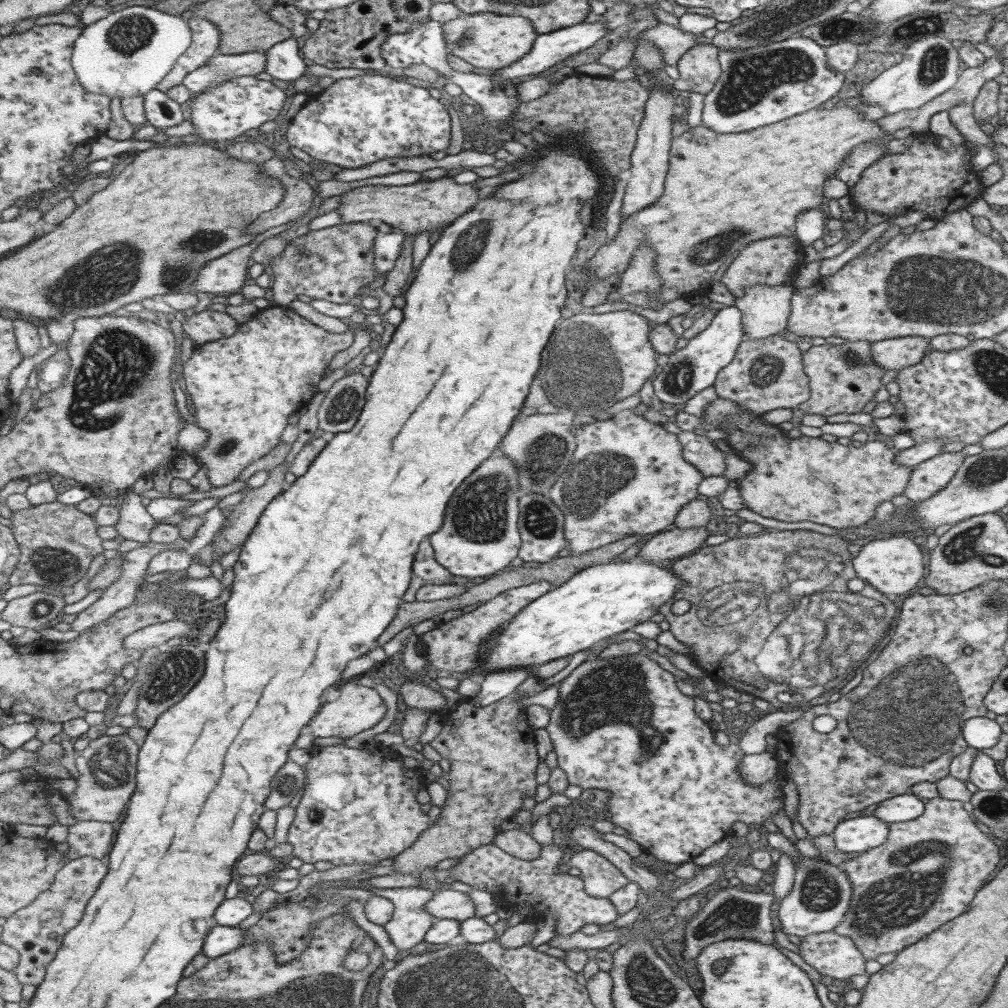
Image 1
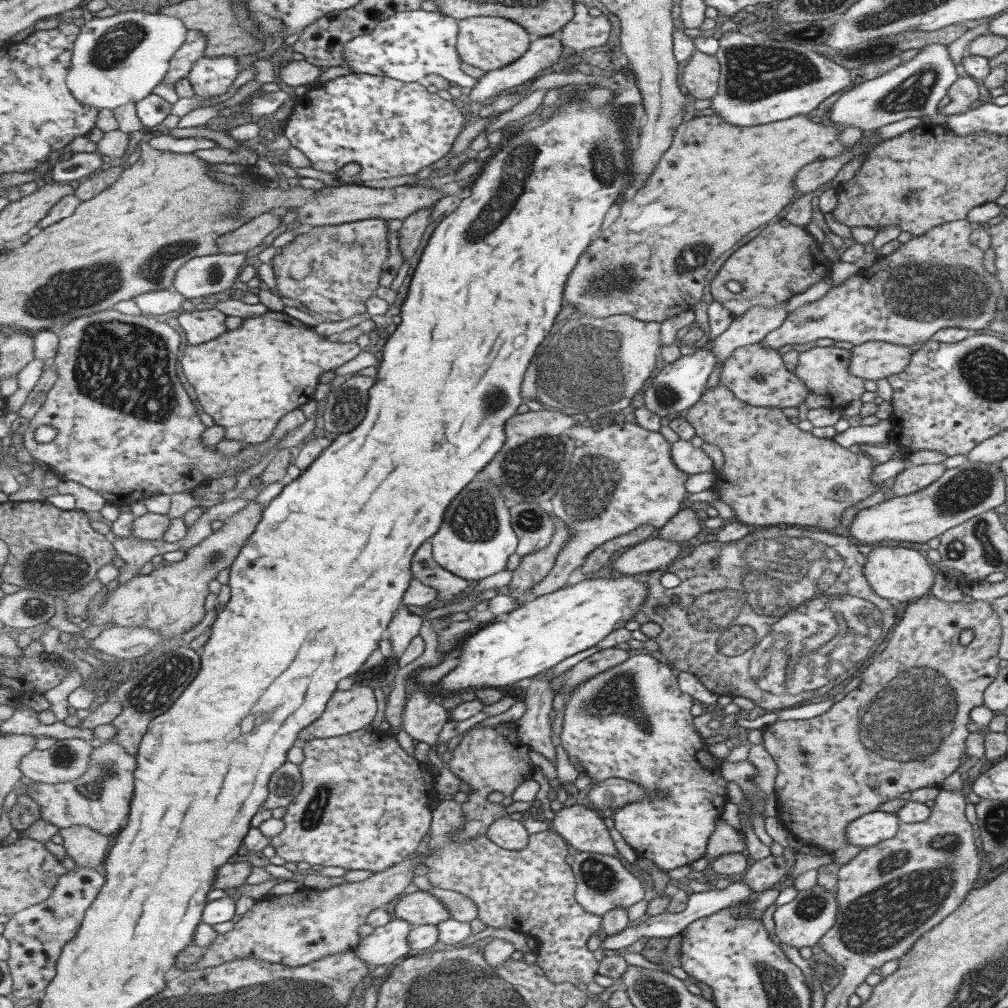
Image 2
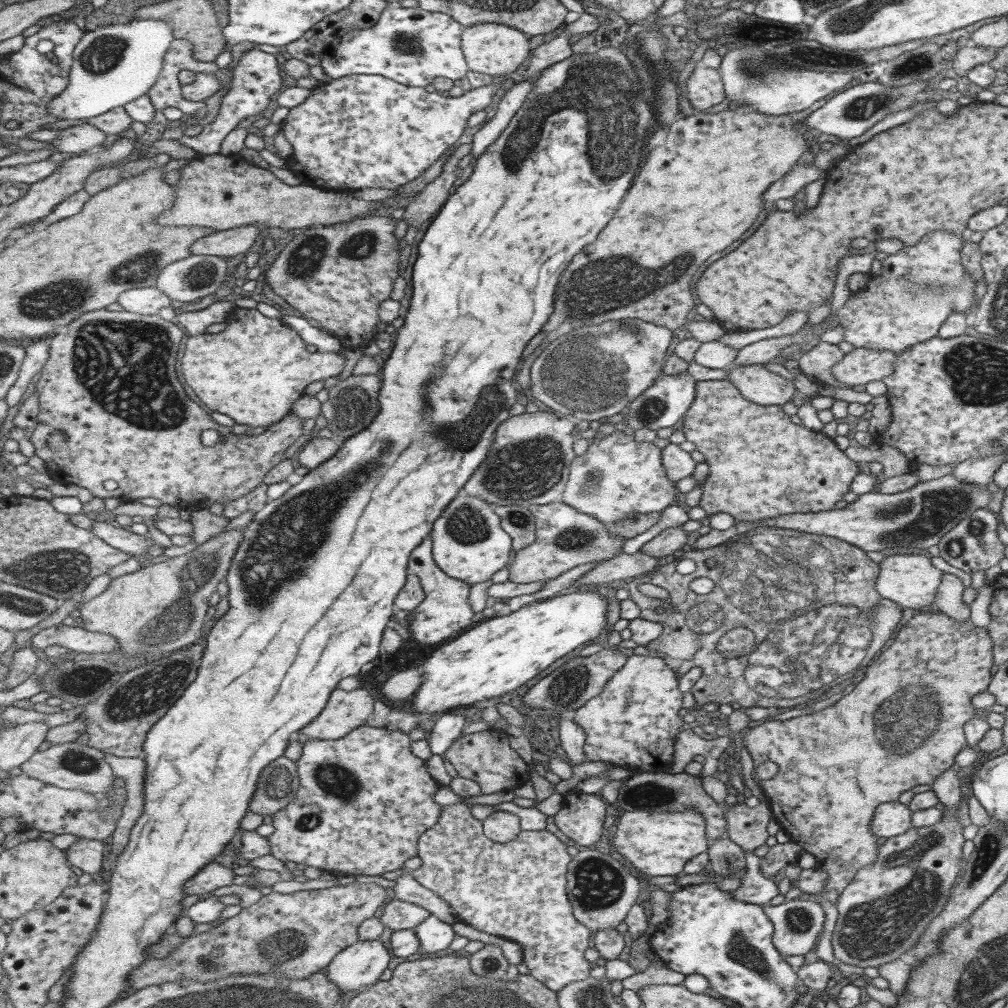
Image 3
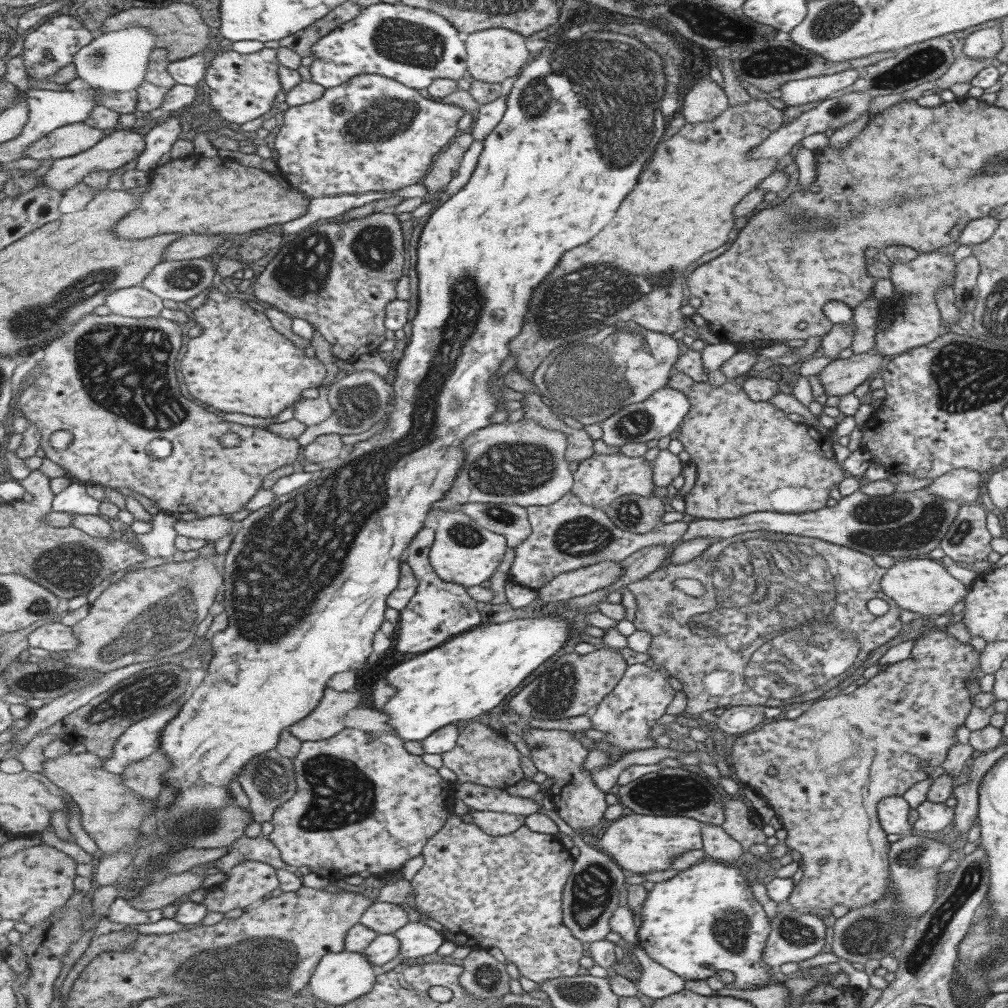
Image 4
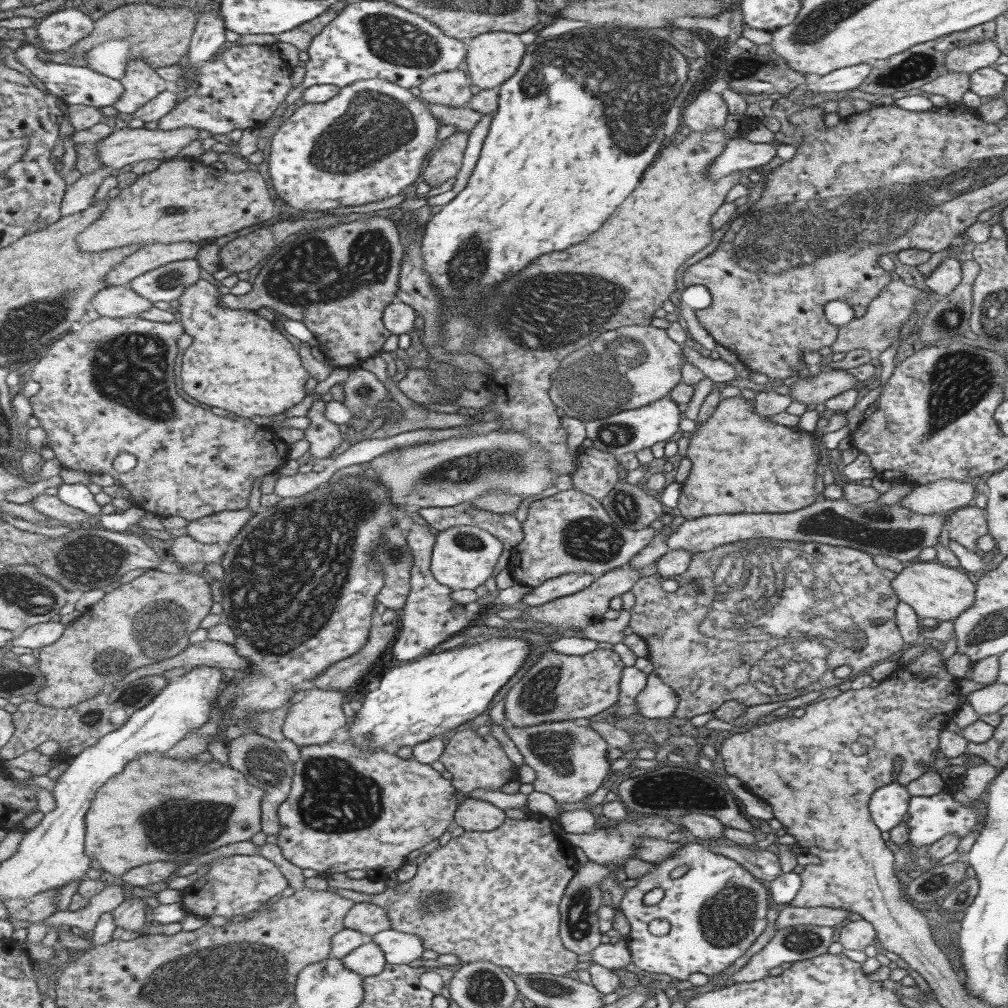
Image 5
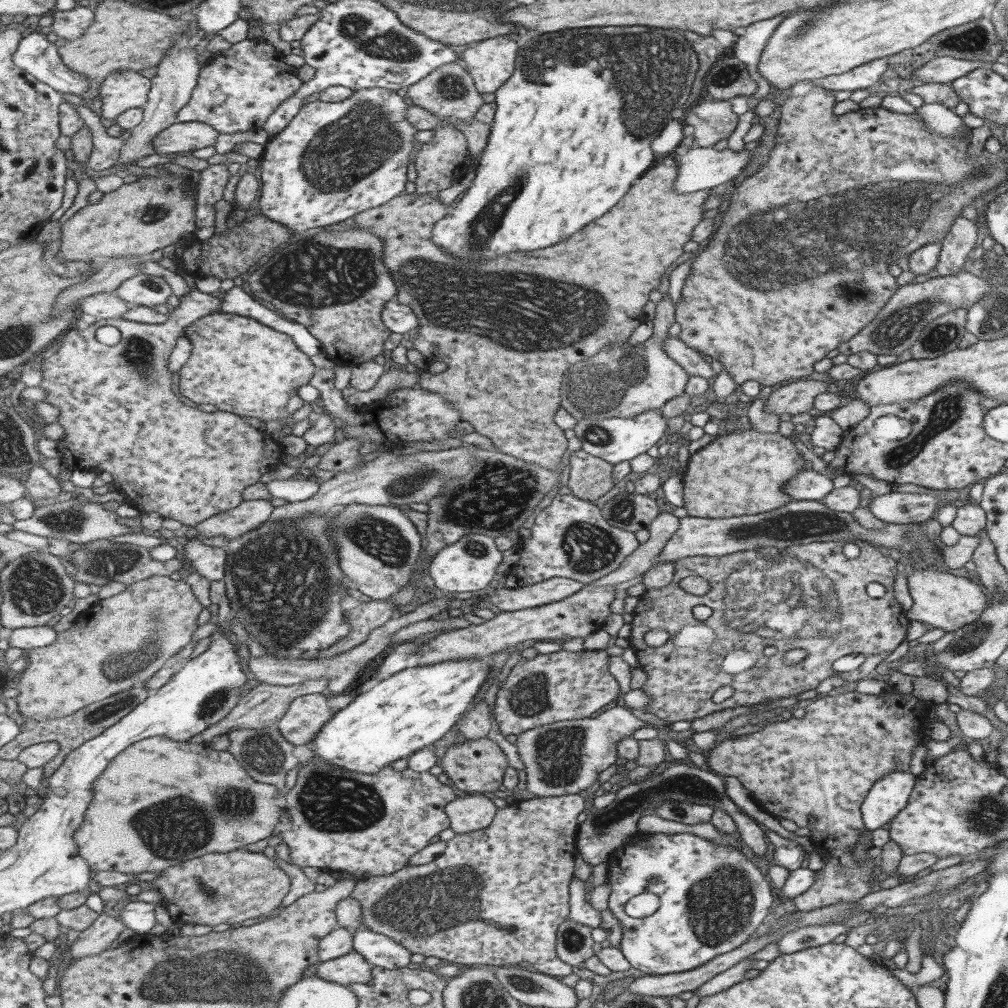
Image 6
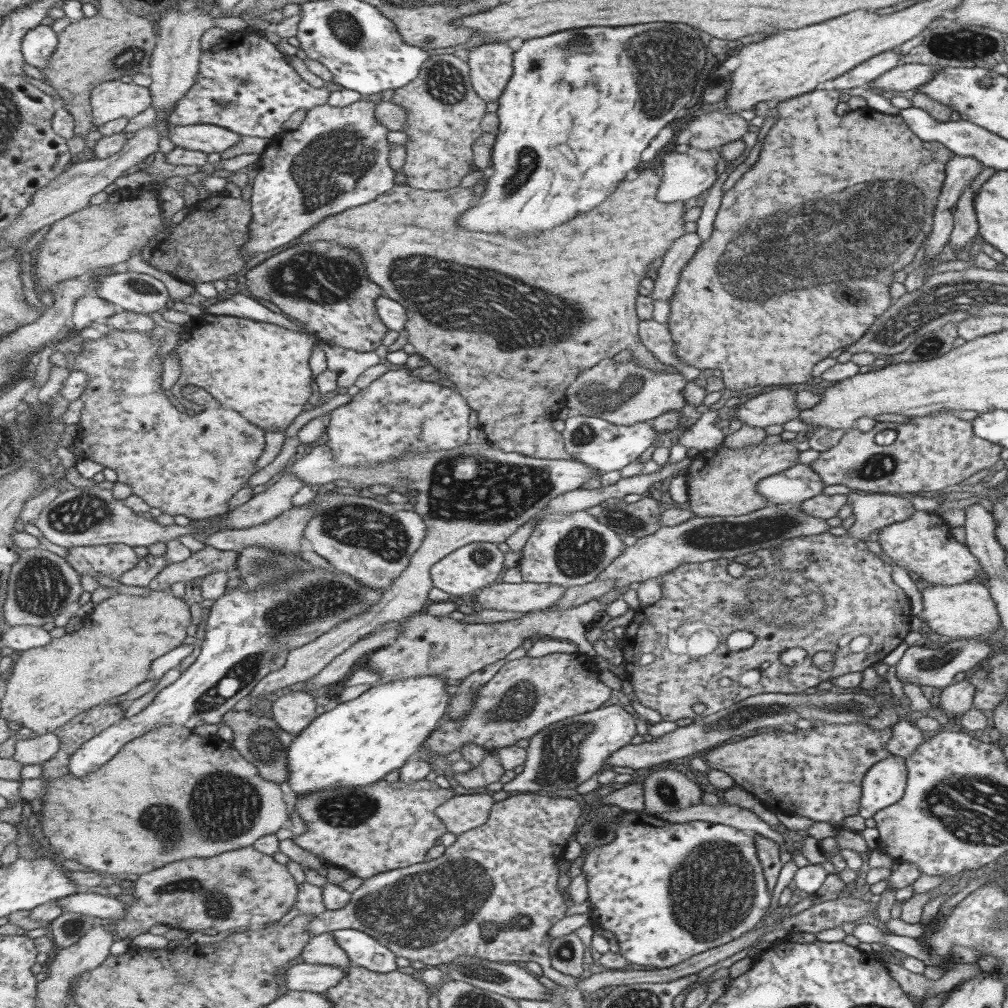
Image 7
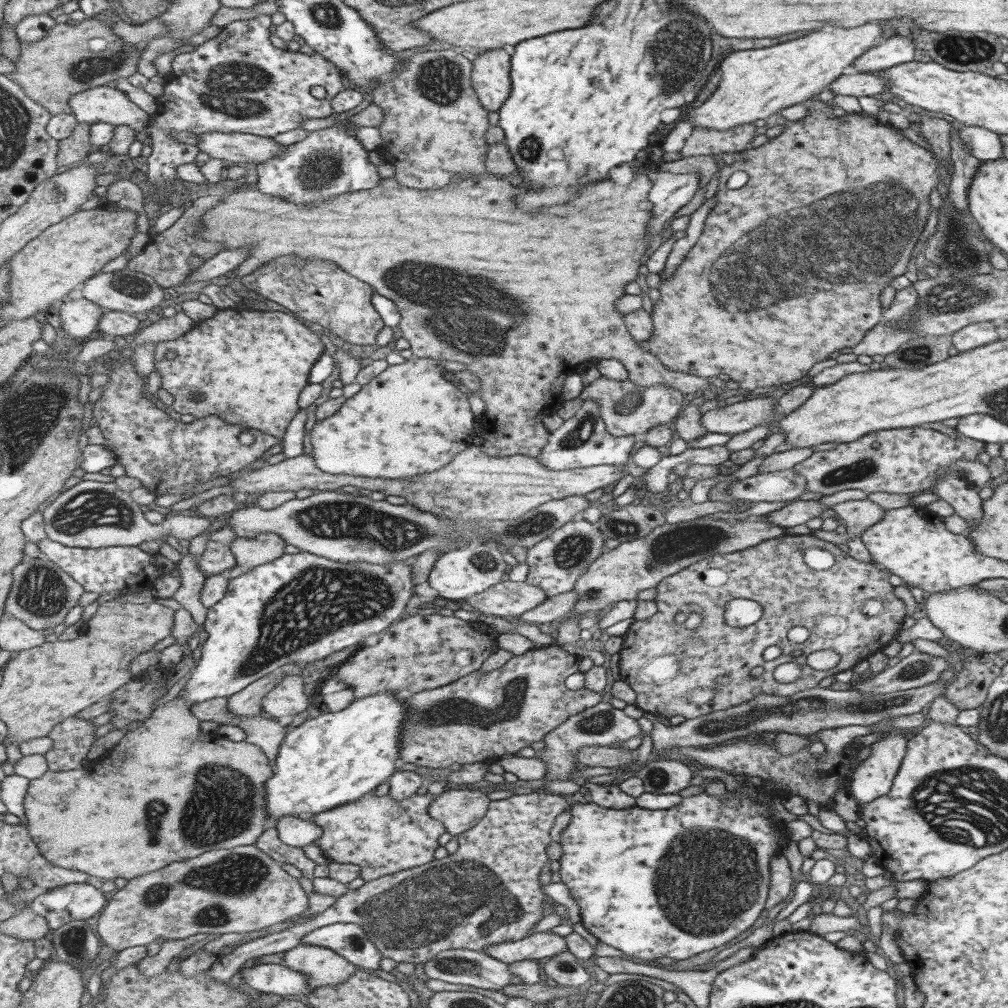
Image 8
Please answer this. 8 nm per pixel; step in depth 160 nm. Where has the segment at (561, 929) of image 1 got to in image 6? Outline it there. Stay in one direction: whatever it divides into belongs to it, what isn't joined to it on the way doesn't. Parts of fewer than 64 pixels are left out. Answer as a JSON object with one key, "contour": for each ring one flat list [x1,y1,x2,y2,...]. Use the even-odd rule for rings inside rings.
{"contour":[[578,794,563,795,556,797,537,797,522,795,518,796,515,803,507,804,498,808,494,822,483,830,473,831,470,833,459,834,457,838,453,838,449,842,449,848,431,864,423,864,423,866,408,865,403,870,395,872,395,874,371,877,369,879,359,880,355,886,351,897,360,900,363,905,363,923,365,928,379,932,394,938,406,946,413,954,422,954,426,956,436,956,443,960,443,963,454,963,471,966,493,966,505,967,510,965,518,966,519,962,529,962,531,968,538,973,551,976,553,978,563,978,571,974,571,966,561,962,556,957,554,951,555,937,557,927,568,917,568,887,573,878,573,865,576,854,575,835,576,829,579,827,578,814,582,813,585,808,584,798]]}

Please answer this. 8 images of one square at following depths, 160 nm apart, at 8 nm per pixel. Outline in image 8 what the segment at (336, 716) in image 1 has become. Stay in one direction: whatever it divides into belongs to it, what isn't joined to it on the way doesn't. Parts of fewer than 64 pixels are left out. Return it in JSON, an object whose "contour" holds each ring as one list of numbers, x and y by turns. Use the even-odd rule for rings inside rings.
{"contour":[[302,674,287,675,263,699,264,711,277,719,305,712,309,708,309,696,305,694,306,682]]}

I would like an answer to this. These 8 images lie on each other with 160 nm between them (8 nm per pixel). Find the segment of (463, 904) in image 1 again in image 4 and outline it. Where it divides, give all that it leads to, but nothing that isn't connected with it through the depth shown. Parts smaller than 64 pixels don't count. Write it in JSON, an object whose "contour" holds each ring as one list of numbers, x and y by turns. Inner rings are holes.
{"contour":[[374,902,363,914,360,924,376,930,381,935,387,935,395,934,410,923,409,916,403,908,387,902]]}

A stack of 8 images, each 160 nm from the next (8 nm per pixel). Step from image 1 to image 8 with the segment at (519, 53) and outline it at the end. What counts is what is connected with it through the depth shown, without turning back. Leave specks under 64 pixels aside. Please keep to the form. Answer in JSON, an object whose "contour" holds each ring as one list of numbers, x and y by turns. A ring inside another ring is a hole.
{"contour":[[502,48,479,52,473,60,473,80,482,105,496,112,509,94,509,54]]}

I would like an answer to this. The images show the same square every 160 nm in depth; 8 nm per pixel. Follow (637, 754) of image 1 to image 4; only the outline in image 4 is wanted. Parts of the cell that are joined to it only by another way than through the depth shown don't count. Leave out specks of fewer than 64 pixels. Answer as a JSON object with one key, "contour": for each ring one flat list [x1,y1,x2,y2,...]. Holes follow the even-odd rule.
{"contour":[[650,663,626,665,625,672,613,690,588,713,592,728,606,734,601,747,615,746,615,748,626,750,627,753,653,747,654,740,647,739,650,726,653,727,654,720,663,716,665,707,671,702,674,692,662,673],[631,813,612,820,611,824,597,840,591,840,591,849,611,858,621,869,632,874,645,874,671,868,671,862,677,860,687,850,700,850,702,841,700,824,694,818,684,816,647,816]]}

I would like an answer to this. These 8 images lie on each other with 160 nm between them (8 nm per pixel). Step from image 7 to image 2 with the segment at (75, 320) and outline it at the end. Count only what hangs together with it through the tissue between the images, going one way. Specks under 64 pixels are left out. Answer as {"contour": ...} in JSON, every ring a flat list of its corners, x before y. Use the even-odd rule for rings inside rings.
{"contour":[[173,288,137,295,133,300,141,314,162,318,164,314,177,315,186,298]]}

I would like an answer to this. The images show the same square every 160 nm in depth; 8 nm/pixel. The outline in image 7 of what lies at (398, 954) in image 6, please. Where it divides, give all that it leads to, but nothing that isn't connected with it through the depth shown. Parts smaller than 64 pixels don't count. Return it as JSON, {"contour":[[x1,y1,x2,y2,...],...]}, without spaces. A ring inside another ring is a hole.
{"contour":[[341,929,333,933,338,946,350,956,353,965,381,973,397,970,398,955,369,933,356,929]]}

